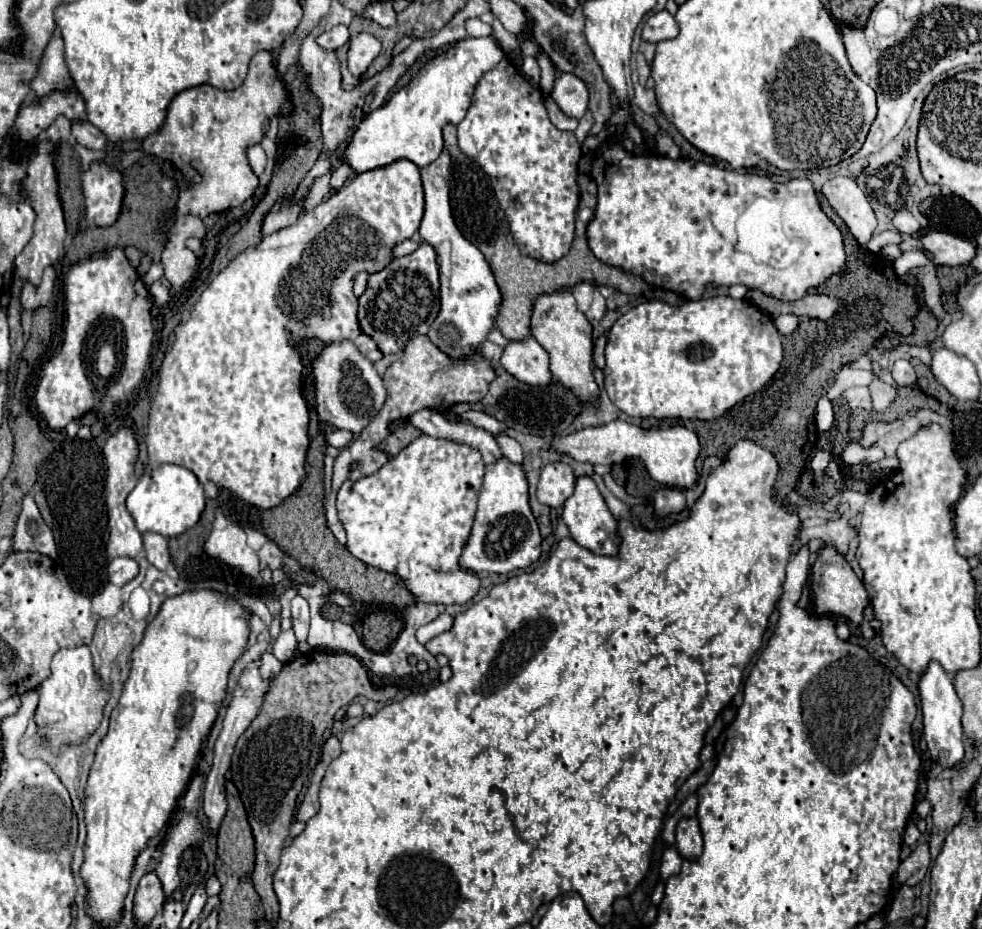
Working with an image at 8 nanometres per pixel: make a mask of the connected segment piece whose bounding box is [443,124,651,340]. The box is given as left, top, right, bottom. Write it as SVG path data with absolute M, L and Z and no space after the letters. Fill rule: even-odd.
M447 124L443 128L443 140L445 140L445 148L451 154L451 210L453 210L453 218L461 230L461 234L473 242L483 256L487 258L497 286L501 290L501 306L499 306L499 316L495 320L495 326L501 330L501 334L507 340L523 340L525 336L529 336L529 316L531 316L531 306L533 300L543 294L543 292L553 292L557 288L571 288L577 282L591 282L591 284L599 284L599 286L611 286L619 292L625 294L651 294L651 286L647 282L643 282L639 276L625 272L621 268L603 264L601 260L595 258L595 254L589 250L587 246L587 236L585 236L585 222L581 222L577 218L575 222L575 238L571 244L571 250L567 252L567 256L563 256L561 260L547 264L529 256L523 256L517 248L517 242L513 240L511 232L509 232L509 224L499 208L499 202L495 198L493 186L489 176L483 172L483 168L471 160L469 156L465 156L459 146L457 146L457 128L453 124Z

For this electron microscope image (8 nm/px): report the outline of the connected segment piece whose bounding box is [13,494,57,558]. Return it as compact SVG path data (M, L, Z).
M25 496L21 504L21 514L17 520L15 536L13 536L15 552L39 552L49 558L57 558L57 546L53 542L53 534L49 526L43 522L33 496Z

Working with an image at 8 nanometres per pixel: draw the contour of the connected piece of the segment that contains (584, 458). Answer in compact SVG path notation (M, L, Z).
M615 420L603 426L589 426L577 430L567 436L557 436L549 450L565 454L577 462L591 462L591 464L615 464L623 462L625 458L641 458L647 464L647 472L653 480L667 486L691 488L697 480L695 460L699 456L699 440L693 430L683 426L671 426L665 430L641 430L623 420Z

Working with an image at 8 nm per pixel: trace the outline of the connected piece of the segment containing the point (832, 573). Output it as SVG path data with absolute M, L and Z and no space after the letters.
M823 546L821 556L817 562L811 566L811 590L815 594L815 610L819 614L831 614L831 616L845 616L851 622L861 622L863 610L869 606L869 594L863 586L863 582L855 576L847 560L833 548L833 546Z

